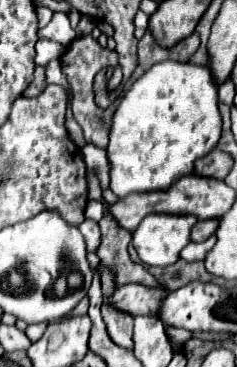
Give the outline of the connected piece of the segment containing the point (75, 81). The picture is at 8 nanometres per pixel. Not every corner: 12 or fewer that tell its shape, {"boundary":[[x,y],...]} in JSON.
{"boundary":[[92,36],[62,56],[72,112],[86,142],[104,148],[118,105],[100,110],[92,82],[117,53]]}

